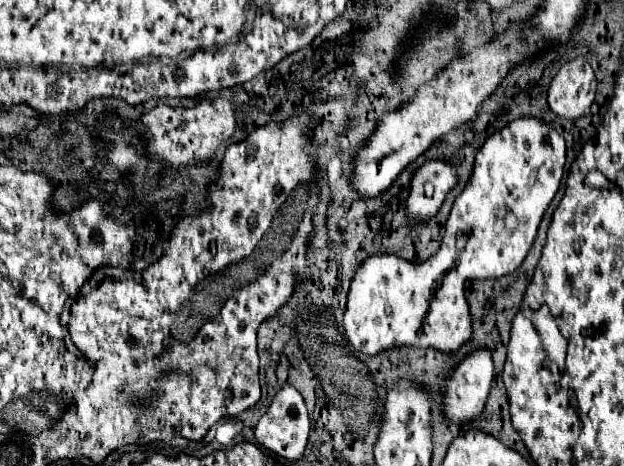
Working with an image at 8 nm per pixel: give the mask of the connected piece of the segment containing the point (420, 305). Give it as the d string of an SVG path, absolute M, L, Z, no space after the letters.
M522 117L508 123L502 131L492 135L486 147L480 147L470 179L462 193L456 197L452 213L446 221L446 233L439 250L432 259L424 263L410 263L396 255L378 253L368 257L356 271L346 311L344 331L354 349L364 355L378 355L384 349L396 349L400 345L412 347L434 347L440 351L456 351L464 341L470 339L470 311L464 299L465 283L468 279L500 279L520 267L538 235L540 221L550 207L564 173L566 145L564 139L544 125L540 119Z

